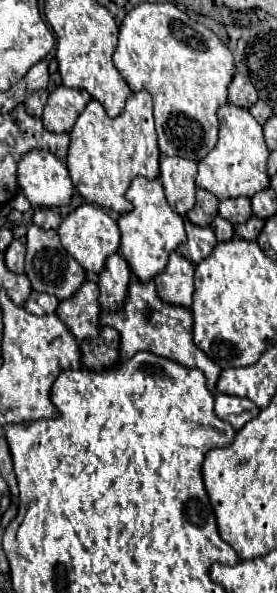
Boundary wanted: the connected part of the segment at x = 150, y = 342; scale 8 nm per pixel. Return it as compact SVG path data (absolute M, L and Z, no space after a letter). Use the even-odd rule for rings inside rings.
M132 281L124 309L116 311L116 313L102 313L100 321L102 321L102 325L110 325L120 333L120 359L122 361L126 361L126 357L134 357L134 353L138 353L138 351L148 351L148 353L172 359L180 365L200 369L208 379L208 389L212 393L216 391L216 381L218 381L218 375L222 369L194 345L192 313L184 307L176 307L176 305L168 305L168 303L160 301L160 297L156 295L156 289L154 289L154 281L148 281L148 283Z

